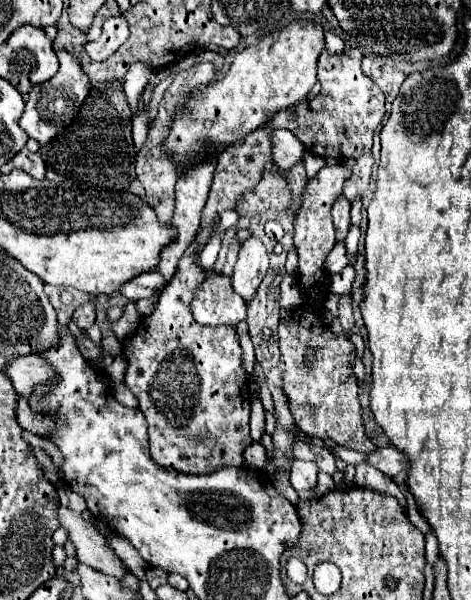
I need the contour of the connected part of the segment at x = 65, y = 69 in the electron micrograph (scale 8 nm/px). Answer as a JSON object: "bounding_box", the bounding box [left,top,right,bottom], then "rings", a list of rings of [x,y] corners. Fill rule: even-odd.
{"bounding_box":[20,51,90,147],"rings":[[[62,51],[58,73],[52,79],[44,81],[40,85],[34,85],[34,89],[30,89],[24,115],[20,117],[20,127],[32,139],[36,139],[42,147],[48,145],[50,141],[56,139],[56,135],[62,129],[66,129],[72,123],[72,117],[76,117],[76,109],[80,109],[80,105],[88,97],[88,91],[90,91],[90,81],[86,77],[86,73],[82,71],[80,63],[72,55]]]}

